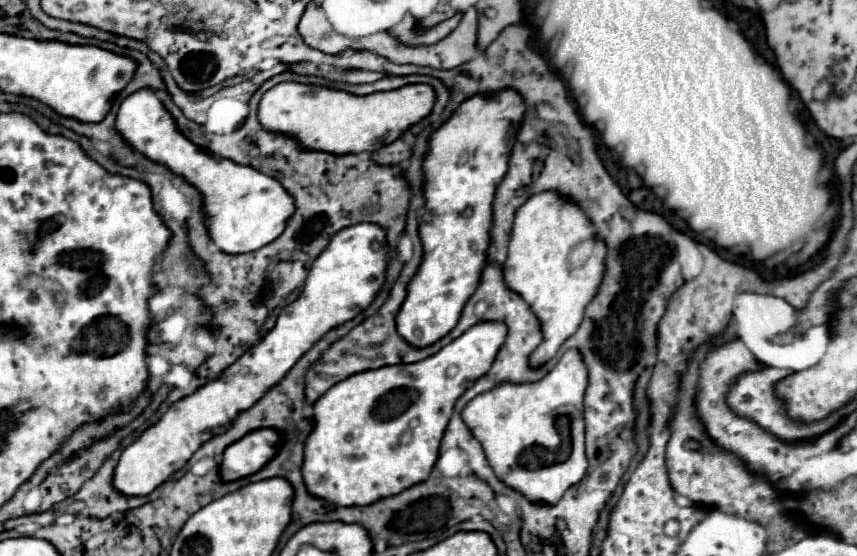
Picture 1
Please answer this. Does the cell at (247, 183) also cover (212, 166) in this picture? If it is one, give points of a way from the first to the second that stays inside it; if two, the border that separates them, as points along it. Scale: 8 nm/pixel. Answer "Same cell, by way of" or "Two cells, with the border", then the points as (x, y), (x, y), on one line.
Same cell, by way of (229, 175)

